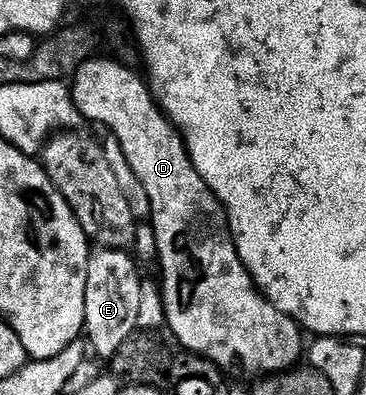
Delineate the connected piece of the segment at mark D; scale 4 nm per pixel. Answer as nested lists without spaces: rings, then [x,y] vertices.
[[[92,57],[83,63],[77,69],[77,73],[73,76],[73,82],[70,84],[71,98],[77,101],[79,112],[83,114],[84,120],[95,123],[104,123],[106,130],[117,137],[117,141],[121,143],[121,149],[127,158],[129,165],[133,169],[133,173],[137,175],[139,181],[145,187],[145,191],[149,195],[149,205],[151,206],[151,216],[149,225],[155,230],[155,247],[159,250],[159,263],[163,266],[163,279],[161,278],[161,288],[163,294],[164,313],[166,315],[166,326],[171,327],[173,334],[179,338],[179,343],[184,352],[192,355],[200,355],[205,357],[209,362],[216,363],[225,373],[231,371],[240,371],[243,375],[255,375],[254,377],[266,377],[268,375],[277,375],[281,371],[290,371],[300,362],[299,359],[304,358],[305,343],[303,347],[303,335],[298,323],[290,319],[284,311],[278,311],[269,300],[263,298],[262,291],[256,287],[251,279],[250,273],[245,269],[245,265],[241,261],[241,257],[235,248],[235,236],[232,235],[230,227],[227,225],[227,210],[219,203],[219,198],[209,189],[209,185],[205,185],[205,181],[201,177],[201,173],[197,173],[197,169],[193,165],[193,161],[189,157],[187,147],[183,144],[183,137],[175,130],[175,126],[171,124],[171,120],[163,113],[162,107],[159,106],[156,96],[153,94],[150,86],[145,82],[142,74],[138,75],[138,70],[130,67],[123,67],[114,58],[99,59],[100,57]]]

